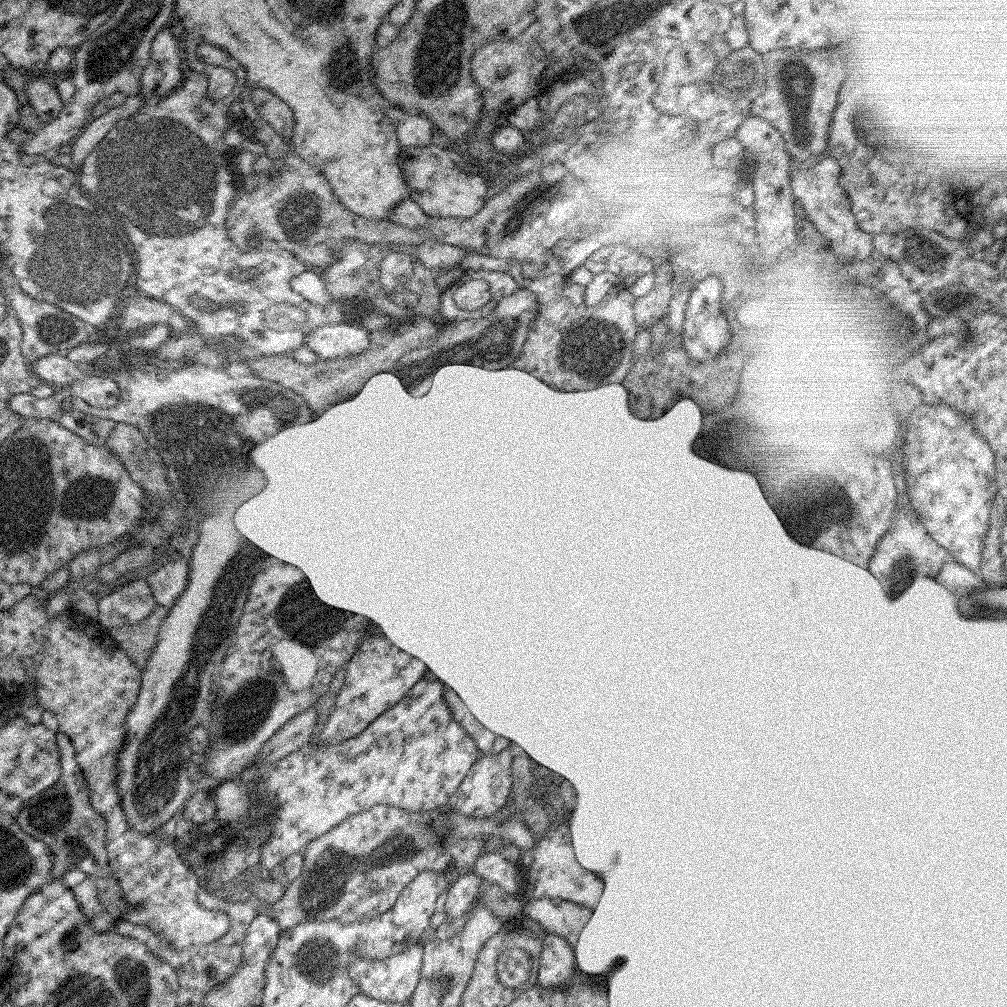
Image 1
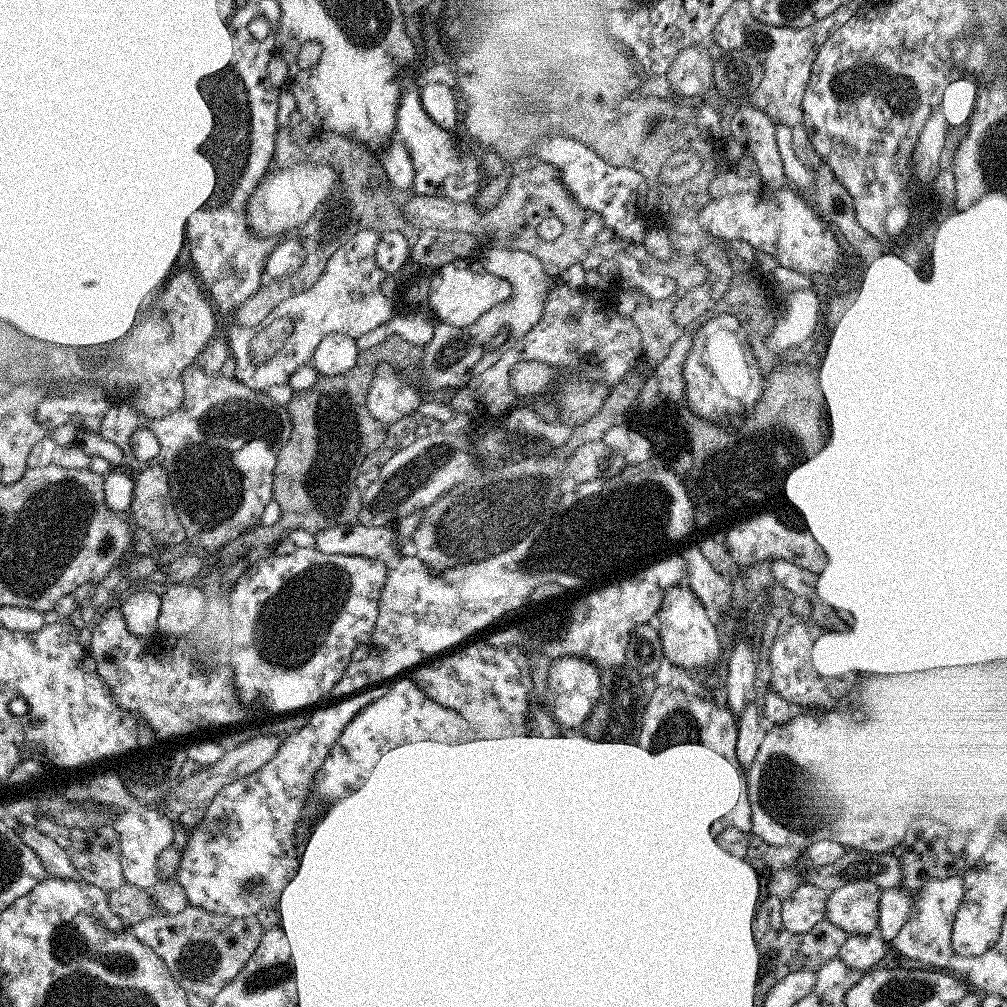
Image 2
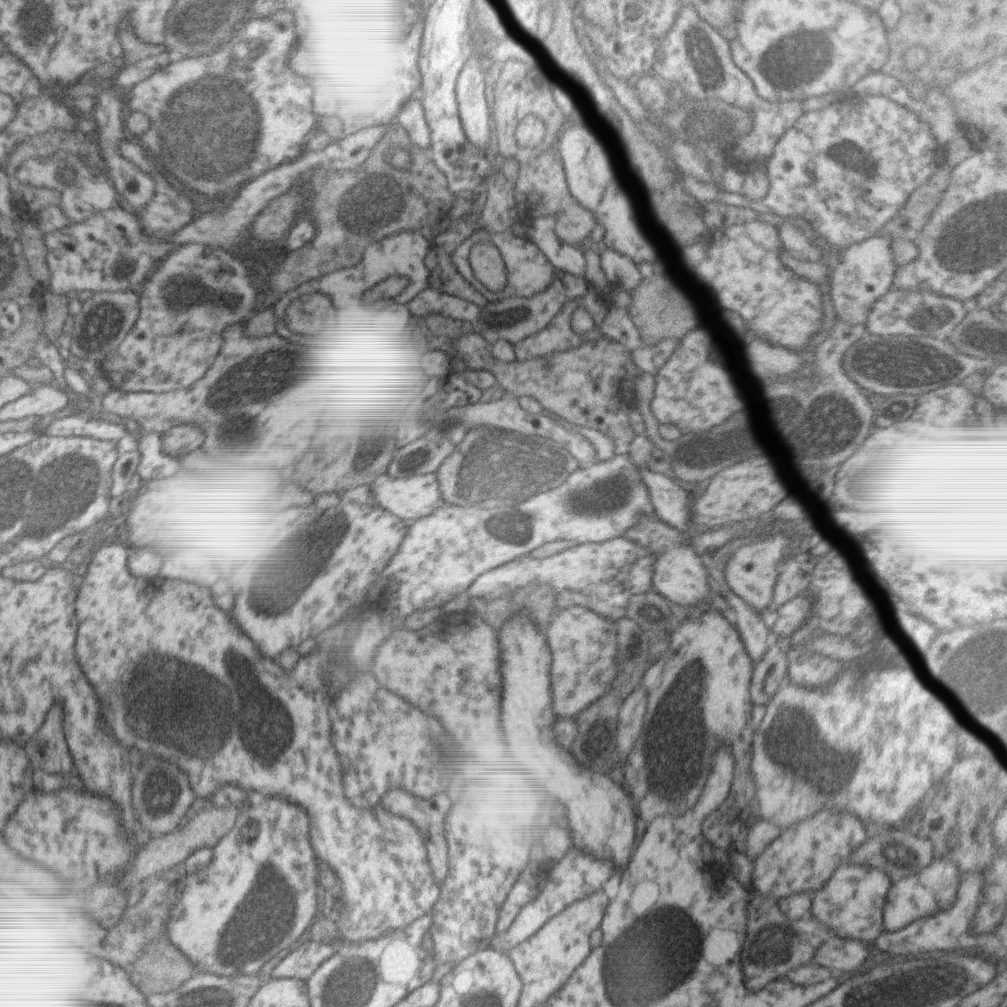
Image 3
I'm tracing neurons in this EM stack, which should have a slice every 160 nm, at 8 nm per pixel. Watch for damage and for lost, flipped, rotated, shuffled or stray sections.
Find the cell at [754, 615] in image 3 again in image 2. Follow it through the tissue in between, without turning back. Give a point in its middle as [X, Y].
[746, 747]

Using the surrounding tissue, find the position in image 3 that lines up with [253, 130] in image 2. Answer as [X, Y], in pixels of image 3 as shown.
[273, 126]

